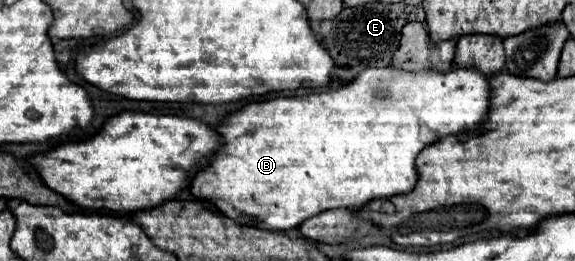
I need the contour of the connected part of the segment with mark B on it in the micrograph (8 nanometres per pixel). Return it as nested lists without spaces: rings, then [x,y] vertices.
[[[394,67],[368,69],[356,75],[348,85],[324,93],[254,101],[214,125],[216,133],[224,137],[224,147],[216,151],[208,167],[192,179],[190,193],[196,199],[210,201],[224,215],[242,225],[270,231],[294,229],[304,219],[328,209],[356,211],[376,197],[392,197],[412,191],[418,179],[414,169],[416,155],[442,137],[466,131],[481,133],[488,105],[488,77],[472,67],[456,67],[446,75],[432,69],[420,73]]]

